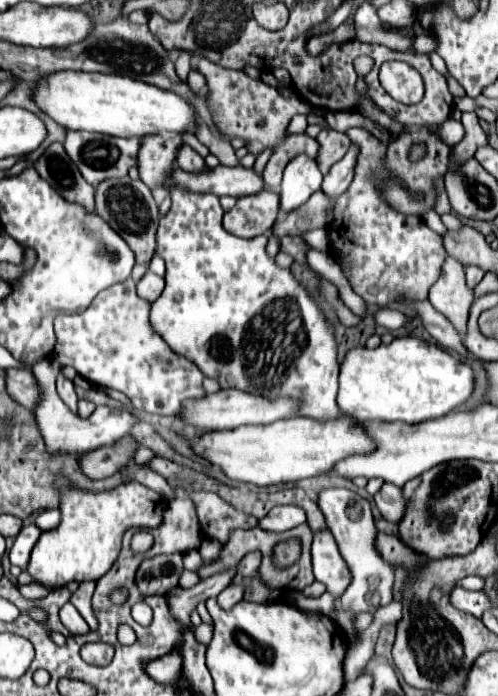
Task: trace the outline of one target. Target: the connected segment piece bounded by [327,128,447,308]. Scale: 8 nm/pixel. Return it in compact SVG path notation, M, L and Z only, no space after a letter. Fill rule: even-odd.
M349 128L345 134L361 146L361 152L349 190L335 200L335 216L327 228L331 252L337 250L351 258L351 276L347 278L365 304L385 308L399 298L425 300L431 284L437 282L441 264L447 256L441 236L427 228L419 216L405 216L385 204L379 186L371 180L371 172L379 172L383 180L389 178L387 172L383 172L383 152L387 152L387 148L365 128Z

